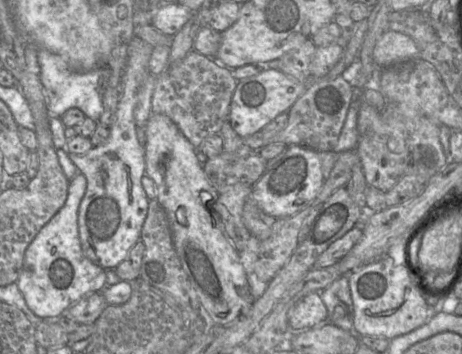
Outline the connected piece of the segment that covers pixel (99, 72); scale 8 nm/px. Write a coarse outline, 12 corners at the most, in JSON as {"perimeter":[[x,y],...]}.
{"perimeter":[[38,48],[51,116],[78,108],[98,121],[109,67],[87,72]]}

